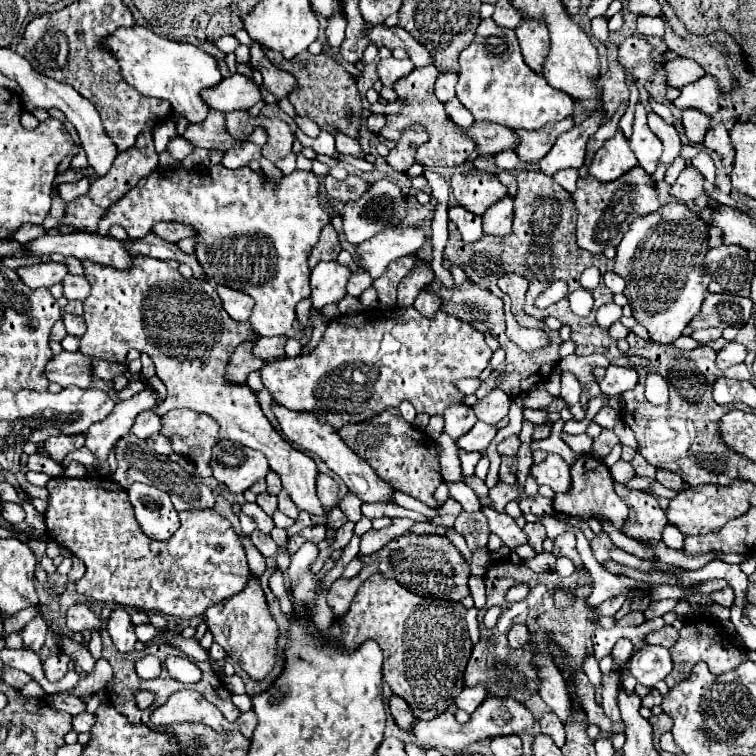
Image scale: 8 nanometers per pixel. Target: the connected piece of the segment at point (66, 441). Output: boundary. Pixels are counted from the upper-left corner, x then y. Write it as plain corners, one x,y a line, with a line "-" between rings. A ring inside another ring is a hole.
58,435
58,437
48,437
48,441
44,443
54,461
62,461
68,453
80,449
82,445
84,445
84,435
72,435
72,437

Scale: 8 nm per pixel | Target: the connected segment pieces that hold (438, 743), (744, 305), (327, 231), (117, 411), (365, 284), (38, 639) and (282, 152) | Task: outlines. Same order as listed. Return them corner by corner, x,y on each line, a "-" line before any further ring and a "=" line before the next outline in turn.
488,697
488,701
484,701
470,717
468,723
458,723
454,719
454,715
450,715
448,711
442,713
440,717
434,717
430,721
416,721
416,725
410,729
410,733
424,745
424,747
446,747
452,751
466,751
466,747
482,741
482,739
492,739
498,735
510,735
510,733
518,733
522,729
530,729
534,723
532,713
516,699
510,697
=
710,293
702,301
700,313
690,321
692,329
702,329
702,327
744,327
752,315
752,301
746,297
736,297
736,295
724,295
724,293
=
328,223
322,233
320,233
320,239
318,243
314,245
314,249
310,251
308,255
308,267
316,267
320,261
334,261
338,257
338,253
342,251
340,247
340,241
338,241
338,233
336,229
332,227
332,223
=
144,387
140,393
136,393
128,401
120,401
114,405
112,413
104,419
92,425
86,433
86,447
100,459
108,459
108,453
120,441
120,437
128,435
130,427
134,425
134,419
144,409
154,409
158,405
160,397
156,389
=
360,271
360,273
356,273
356,275
352,275
352,277
348,279
346,293
352,295
352,297
360,297
360,293
362,293
364,289
368,289
370,285
372,285
372,277
368,277
366,271
=
34,617
24,629
22,629
22,639
24,639
24,645
28,651
34,651
38,653
44,639
46,639
46,633
48,633
48,625
42,617
=
258,119
256,121
258,127
262,127
268,135
266,145
262,147
262,155
270,161
280,161
292,151
292,143
294,143
294,135
290,131
290,127
280,121
280,119

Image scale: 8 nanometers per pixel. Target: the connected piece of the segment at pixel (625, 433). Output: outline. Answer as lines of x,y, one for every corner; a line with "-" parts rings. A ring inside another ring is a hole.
619,420
613,429
614,433
617,435
619,442
631,447
635,451
639,451
639,445
636,442
634,433
622,420

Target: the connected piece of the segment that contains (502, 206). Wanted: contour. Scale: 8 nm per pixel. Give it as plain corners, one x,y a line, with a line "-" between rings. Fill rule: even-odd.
504,197
496,205
492,205
482,217
482,231
484,235
508,235
512,233
512,217
514,217
514,201

